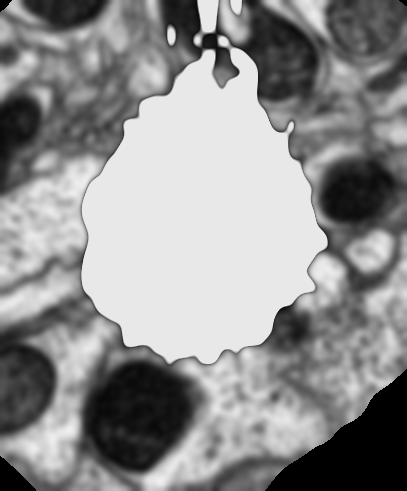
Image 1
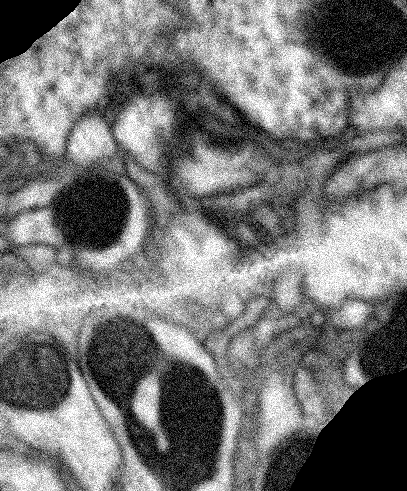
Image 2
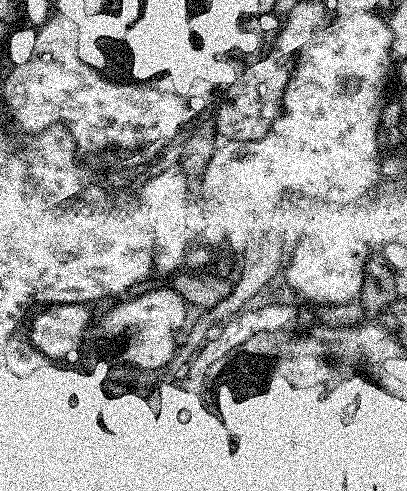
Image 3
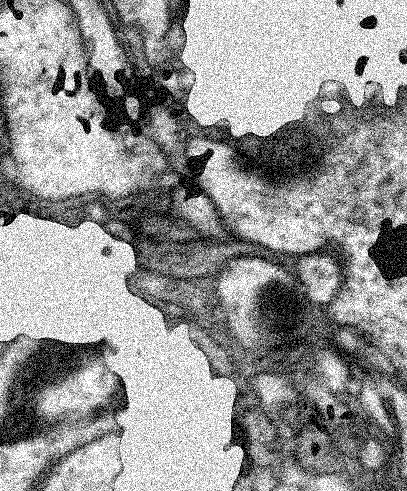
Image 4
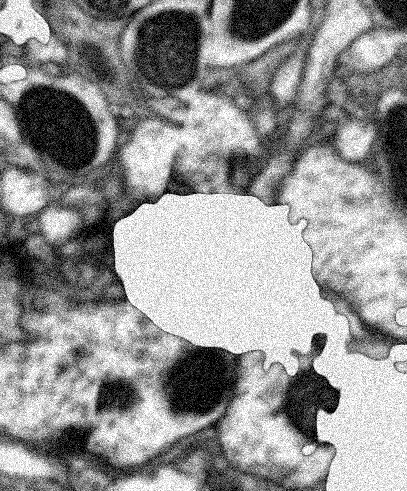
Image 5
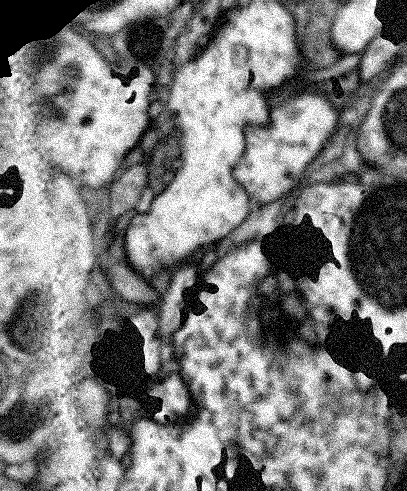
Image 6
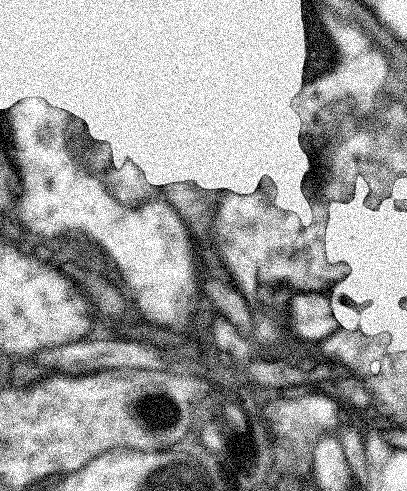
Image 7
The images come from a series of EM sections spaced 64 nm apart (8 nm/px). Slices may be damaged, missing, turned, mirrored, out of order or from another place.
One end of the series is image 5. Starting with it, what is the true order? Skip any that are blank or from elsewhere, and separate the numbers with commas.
5, 2, 1, 4, 3, 6, 7

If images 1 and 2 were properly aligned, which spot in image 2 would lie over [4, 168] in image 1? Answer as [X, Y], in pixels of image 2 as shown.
[398, 316]

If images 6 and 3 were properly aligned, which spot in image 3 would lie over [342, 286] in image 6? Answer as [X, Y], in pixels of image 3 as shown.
[127, 101]

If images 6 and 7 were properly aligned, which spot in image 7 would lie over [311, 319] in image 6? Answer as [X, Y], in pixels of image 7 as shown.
[316, 142]

